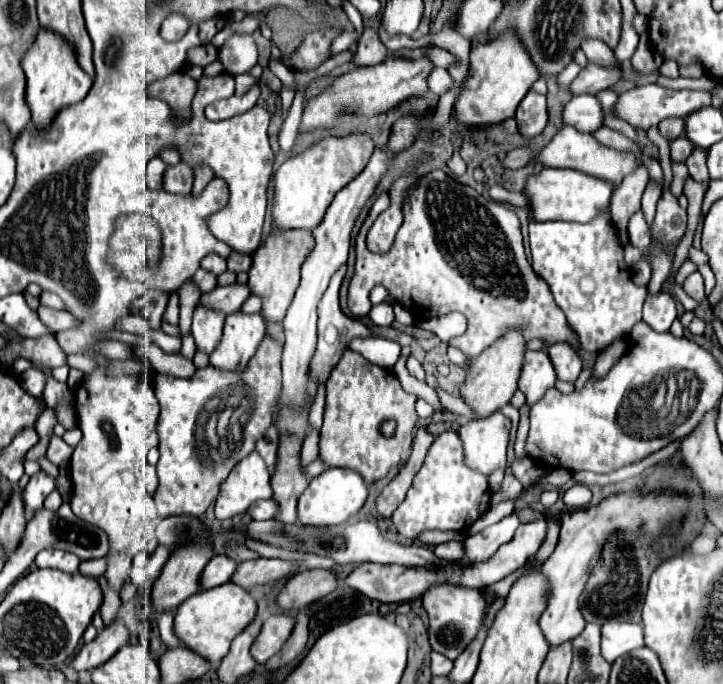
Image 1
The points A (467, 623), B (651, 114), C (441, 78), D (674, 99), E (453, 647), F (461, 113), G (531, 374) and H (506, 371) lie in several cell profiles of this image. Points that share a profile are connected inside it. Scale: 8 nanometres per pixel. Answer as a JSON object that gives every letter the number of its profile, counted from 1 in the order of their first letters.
{"A":1,"B":2,"C":3,"D":2,"E":1,"F":4,"G":5,"H":6}

